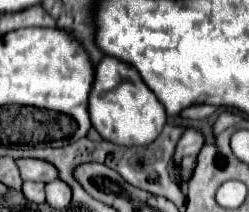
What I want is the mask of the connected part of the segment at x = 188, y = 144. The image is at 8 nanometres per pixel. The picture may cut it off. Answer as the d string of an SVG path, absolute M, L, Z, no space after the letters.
M186 128L176 146L176 154L174 154L176 164L180 164L180 160L188 154L198 154L202 146L204 146L204 134L196 128Z

